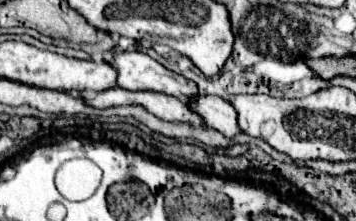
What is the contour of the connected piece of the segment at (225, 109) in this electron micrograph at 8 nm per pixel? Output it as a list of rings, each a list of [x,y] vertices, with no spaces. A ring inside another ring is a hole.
[[[197,95],[187,101],[187,107],[197,113],[207,127],[217,129],[227,139],[239,133],[239,125],[235,121],[235,109],[227,105],[225,99],[215,95]]]

